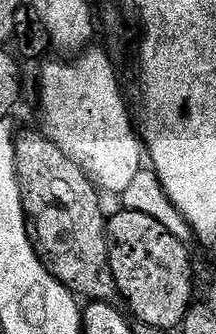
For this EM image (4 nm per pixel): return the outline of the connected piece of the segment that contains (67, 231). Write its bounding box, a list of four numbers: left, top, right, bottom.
[16,129,120,303]

